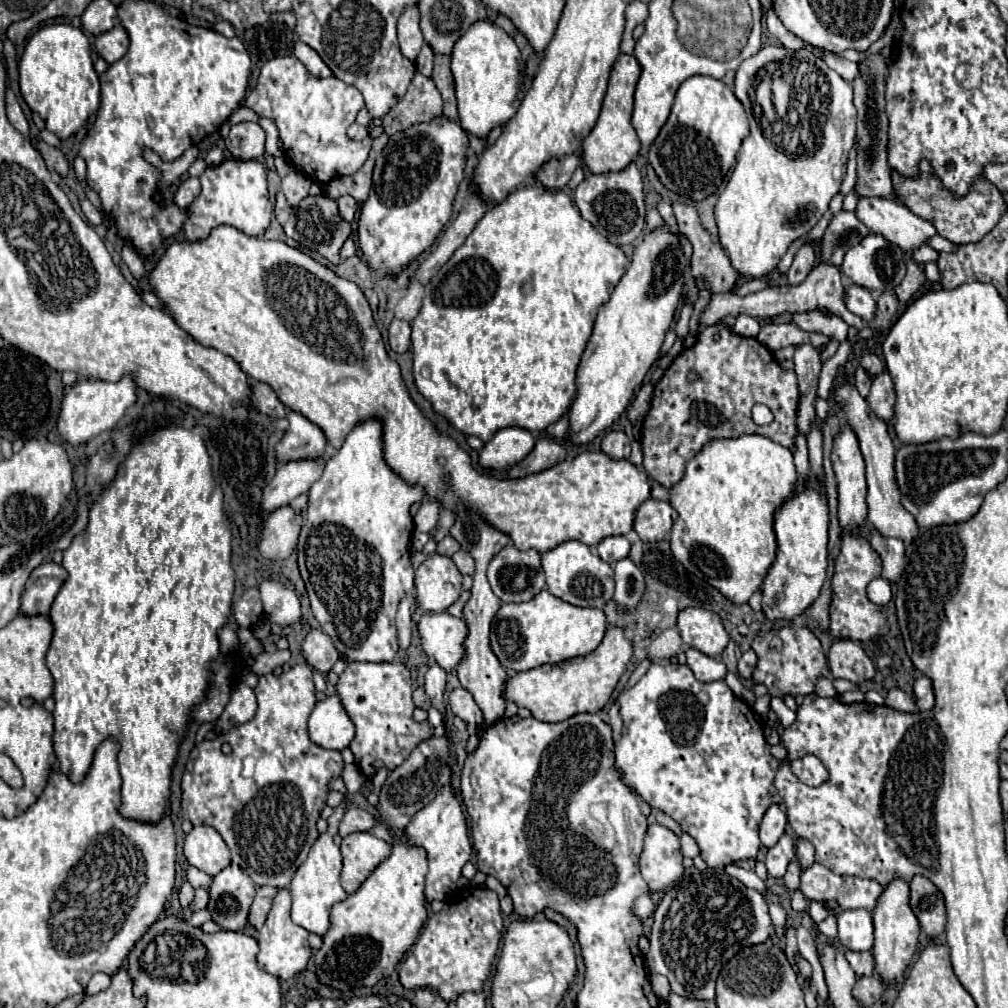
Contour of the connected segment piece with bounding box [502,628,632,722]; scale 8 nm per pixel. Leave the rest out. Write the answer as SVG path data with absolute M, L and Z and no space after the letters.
M610 628L602 644L584 658L564 660L560 664L544 664L508 678L506 692L502 696L506 696L506 700L514 702L518 708L530 710L530 714L542 722L562 722L574 714L596 714L610 700L618 678L630 662L630 656L630 640L624 638L620 628Z

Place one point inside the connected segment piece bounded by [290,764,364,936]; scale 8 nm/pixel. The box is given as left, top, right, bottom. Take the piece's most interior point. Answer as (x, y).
(315, 887)

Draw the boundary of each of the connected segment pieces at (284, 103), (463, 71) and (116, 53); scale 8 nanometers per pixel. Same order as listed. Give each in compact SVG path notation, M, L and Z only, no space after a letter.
M296 56L268 60L260 70L254 90L246 96L244 106L274 120L288 160L316 184L328 184L336 178L354 176L354 172L358 172L366 162L372 148L370 136L362 142L354 142L346 136L348 126L354 124L356 114L364 108L362 94L334 76L312 76Z
M478 20L456 40L452 50L452 76L460 124L466 132L484 138L496 124L504 124L516 114L522 64L524 60L516 42L494 22Z
M114 26L112 30L96 38L96 48L108 64L118 62L128 52L128 46L130 46L130 38L122 26Z

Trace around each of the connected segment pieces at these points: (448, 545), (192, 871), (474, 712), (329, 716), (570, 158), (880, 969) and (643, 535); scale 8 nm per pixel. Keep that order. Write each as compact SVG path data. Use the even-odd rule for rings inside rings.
M446 536L444 540L438 542L438 554L444 554L444 556L454 556L454 552L458 552L462 546L458 544L458 540L454 540L452 536Z
M190 866L188 868L188 882L194 886L194 888L210 888L210 876L208 874L204 874L202 870L198 870L198 868L194 868L194 866Z
M456 688L450 692L450 710L454 716L460 716L466 724L482 724L484 716L478 704L474 704L474 698L466 688Z
M336 694L316 704L316 708L310 714L308 732L312 742L332 750L346 748L356 736L356 728Z
M566 154L566 156L560 156L560 158L552 158L536 170L536 180L544 188L560 190L570 182L578 164L580 164L578 154Z
M894 878L878 898L878 904L872 912L874 916L874 958L876 958L876 972L888 984L902 982L902 974L906 966L912 962L912 956L918 948L920 924L910 908L910 886L902 878Z
M650 498L636 510L634 532L640 536L642 542L658 542L668 534L676 516L678 514L668 502Z

